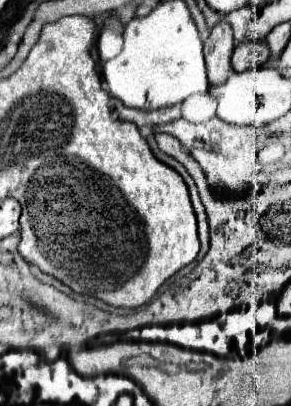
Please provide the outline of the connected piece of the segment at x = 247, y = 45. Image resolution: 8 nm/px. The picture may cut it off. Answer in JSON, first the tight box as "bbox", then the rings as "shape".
{"bbox":[232,40,270,72],"shape":[[[244,40],[242,44],[238,44],[234,48],[234,54],[232,54],[232,68],[234,72],[242,72],[242,70],[254,70],[254,68],[260,68],[268,62],[270,58],[270,52],[268,52],[268,46],[266,42],[258,40]]]}

